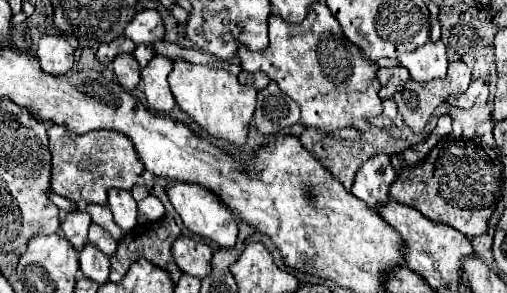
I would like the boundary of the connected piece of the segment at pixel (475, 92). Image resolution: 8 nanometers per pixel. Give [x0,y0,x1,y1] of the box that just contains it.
[452,80,488,110]

